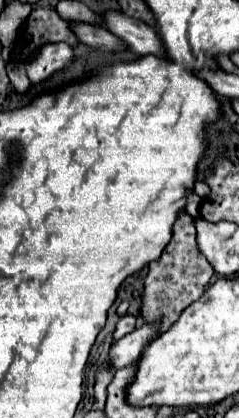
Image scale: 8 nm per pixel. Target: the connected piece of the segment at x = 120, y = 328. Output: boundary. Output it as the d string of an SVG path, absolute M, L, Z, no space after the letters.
M125 315L125 317L121 317L121 319L117 321L117 327L115 327L115 331L113 331L113 341L121 339L123 335L131 333L133 329L135 329L135 317L133 317L133 315Z

